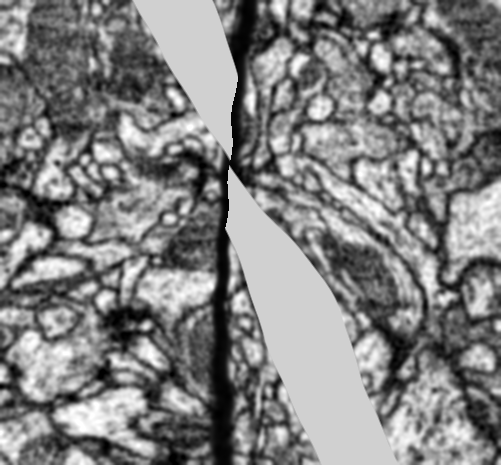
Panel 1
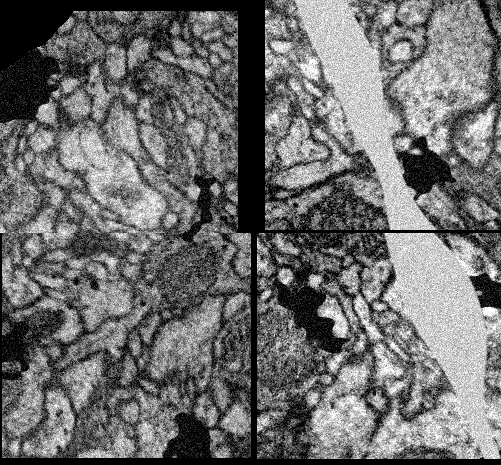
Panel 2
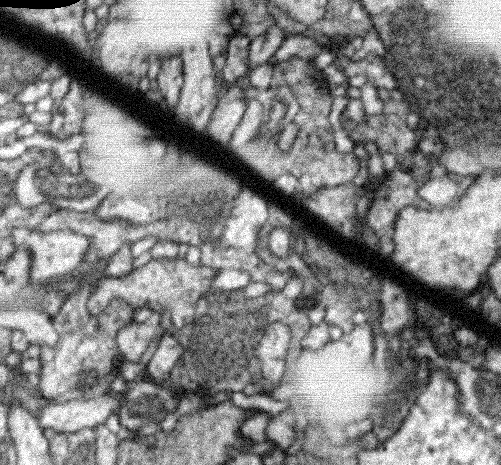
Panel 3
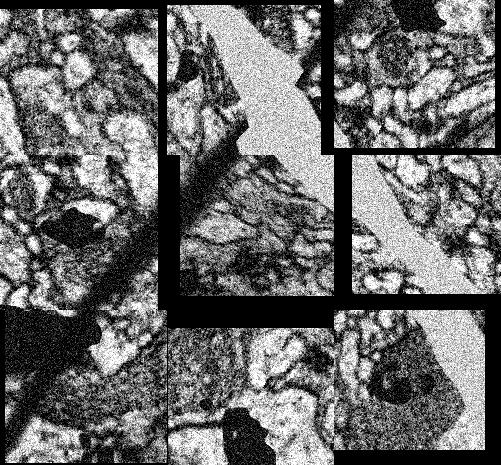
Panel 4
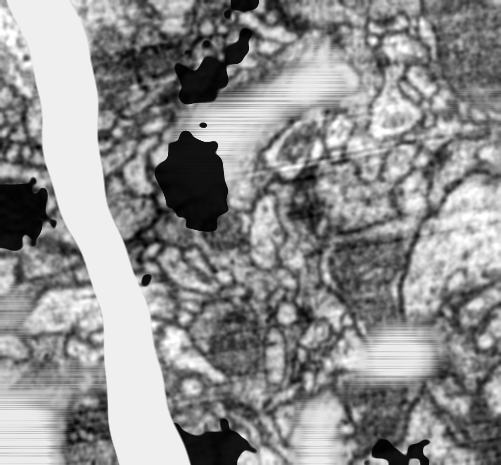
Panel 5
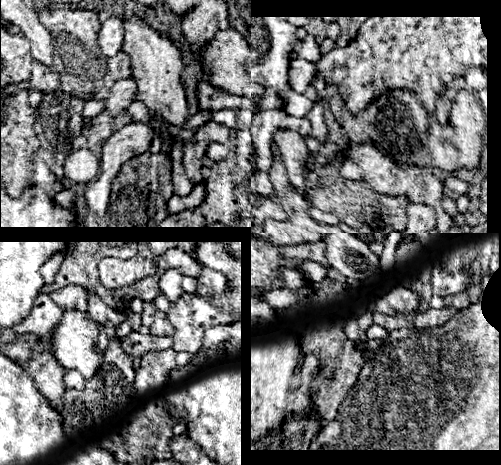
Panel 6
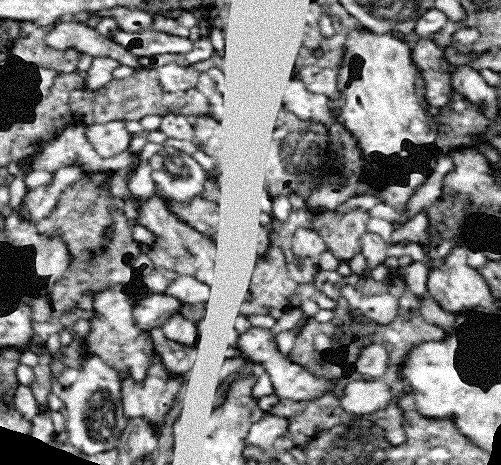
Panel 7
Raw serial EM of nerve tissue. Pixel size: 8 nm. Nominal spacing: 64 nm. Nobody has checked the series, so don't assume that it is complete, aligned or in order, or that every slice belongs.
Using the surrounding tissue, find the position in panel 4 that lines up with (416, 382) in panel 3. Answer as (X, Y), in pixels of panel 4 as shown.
(91, 420)

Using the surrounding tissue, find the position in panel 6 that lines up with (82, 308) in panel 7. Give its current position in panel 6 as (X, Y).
(310, 125)

